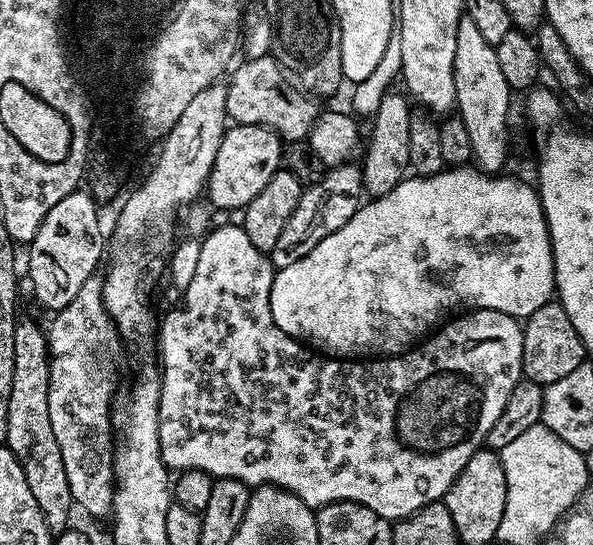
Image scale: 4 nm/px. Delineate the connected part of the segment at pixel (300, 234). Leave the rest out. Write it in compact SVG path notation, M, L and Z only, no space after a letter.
M345 164L333 166L327 171L325 178L317 180L313 186L305 185L300 191L300 199L290 212L290 220L286 220L286 226L282 228L282 234L272 245L270 257L273 267L279 268L286 264L294 264L294 260L302 260L314 249L330 232L338 232L350 216L360 209L362 205L362 179L360 166L356 164Z

